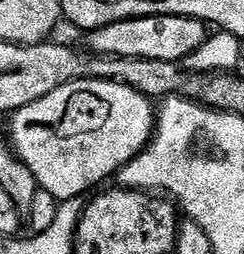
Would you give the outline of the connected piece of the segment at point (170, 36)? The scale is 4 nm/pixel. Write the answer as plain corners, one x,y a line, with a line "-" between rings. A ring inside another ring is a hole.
149,16
97,28
89,33
88,39
89,51
95,56
160,58
164,62
182,62
208,39
208,25
204,20
187,16

